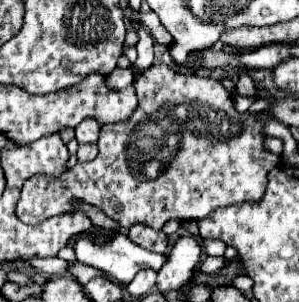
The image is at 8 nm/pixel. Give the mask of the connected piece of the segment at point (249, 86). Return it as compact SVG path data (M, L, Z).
M240 75L238 79L238 93L244 97L254 97L256 95L256 85L250 75Z

